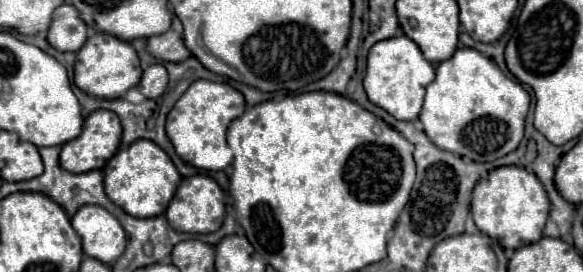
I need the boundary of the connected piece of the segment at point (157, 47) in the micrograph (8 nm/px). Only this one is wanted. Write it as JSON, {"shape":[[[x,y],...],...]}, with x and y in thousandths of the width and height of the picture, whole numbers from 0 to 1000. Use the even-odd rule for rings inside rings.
{"shape":[[[290,107],[280,129],[266,129],[252,143],[252,188],[276,217],[276,224],[317,224],[321,210],[328,210],[324,180],[314,165],[314,143],[304,114]]]}

